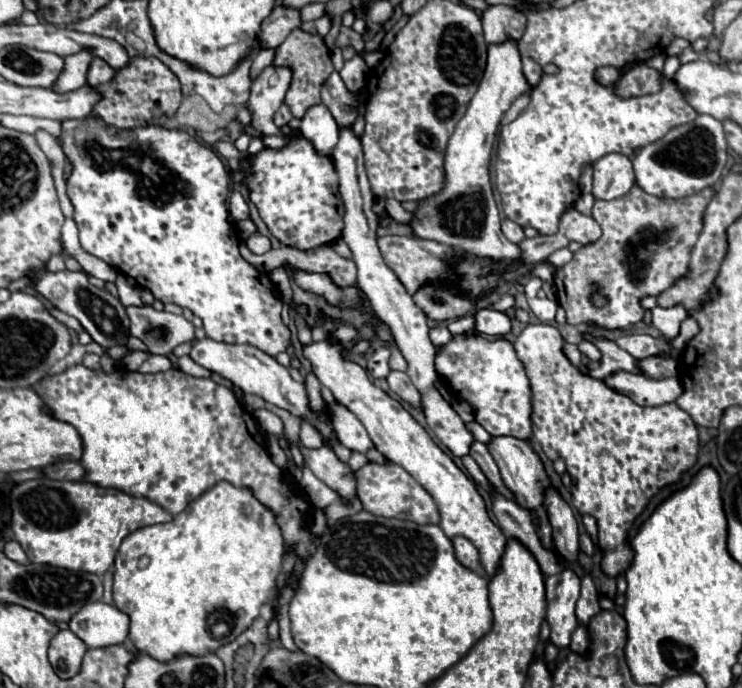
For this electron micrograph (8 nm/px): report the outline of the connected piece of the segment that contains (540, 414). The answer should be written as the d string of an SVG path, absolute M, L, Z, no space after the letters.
M537 323L527 325L515 341L515 351L527 367L527 377L533 387L533 435L541 443L549 459L563 459L571 475L573 505L581 515L589 513L597 519L599 547L603 551L601 569L609 577L619 577L631 567L633 549L629 543L629 529L649 499L657 495L665 485L681 481L681 477L697 463L699 455L699 431L691 415L679 409L675 403L659 407L641 407L627 395L613 391L603 379L595 379L581 373L563 353L563 335L555 325Z

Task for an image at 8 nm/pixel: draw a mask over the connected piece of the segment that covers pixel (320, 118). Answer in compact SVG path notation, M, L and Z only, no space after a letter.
M323 103L313 105L305 113L305 117L301 119L299 131L303 137L311 139L311 143L315 143L315 149L323 155L331 155L331 151L339 139L339 125Z

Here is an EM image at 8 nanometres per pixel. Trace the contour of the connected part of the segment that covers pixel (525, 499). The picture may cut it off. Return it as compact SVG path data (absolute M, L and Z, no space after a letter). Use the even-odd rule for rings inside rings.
M493 437L493 441L487 445L487 449L489 449L489 453L493 455L493 459L497 461L503 481L505 481L507 487L515 493L517 503L533 515L535 527L537 527L537 533L539 533L543 545L545 545L545 547L553 547L551 527L549 527L547 515L545 515L545 507L543 507L543 489L549 487L549 477L547 477L547 473L545 473L545 469L543 469L543 463L541 463L539 457L537 457L537 453L533 451L533 447L531 447L527 441L521 441L521 439Z

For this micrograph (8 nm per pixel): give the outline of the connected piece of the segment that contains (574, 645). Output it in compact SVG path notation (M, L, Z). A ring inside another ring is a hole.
M577 627L571 635L571 645L569 645L573 651L577 653L587 653L587 647L589 647L589 635L587 635L587 629L585 627Z

